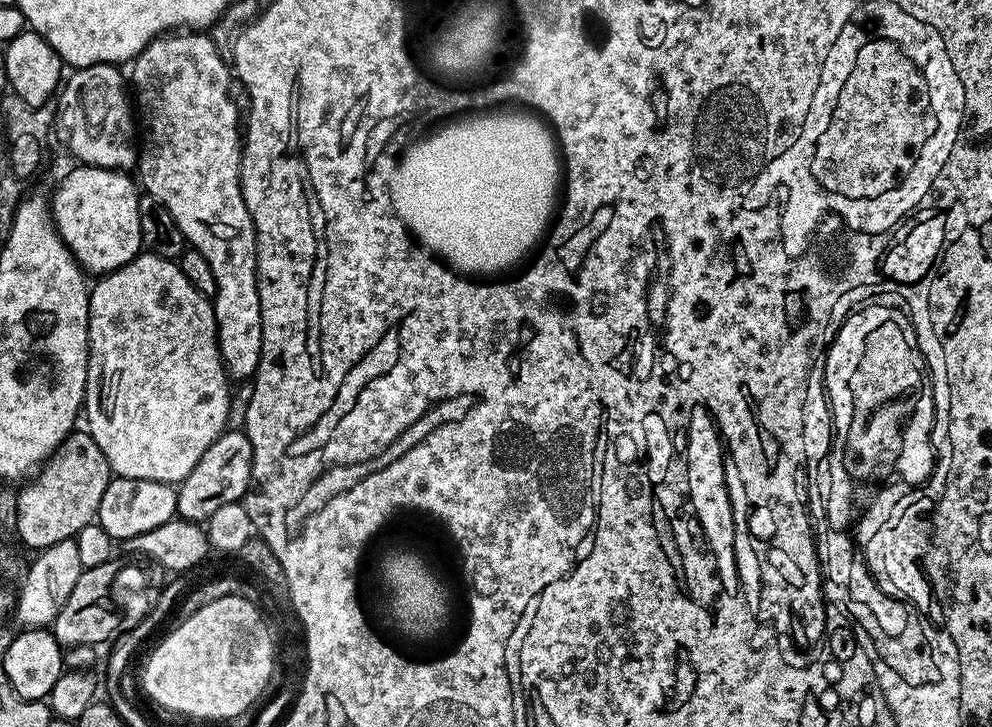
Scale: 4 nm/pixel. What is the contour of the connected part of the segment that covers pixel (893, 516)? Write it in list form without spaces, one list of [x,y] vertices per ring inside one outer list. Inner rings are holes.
[[[928,462],[928,471],[925,471],[924,476],[930,476],[930,478],[924,478],[924,476],[920,476],[920,480],[904,480],[904,476],[898,478],[898,482],[896,482],[898,484],[898,496],[890,508],[890,516],[886,520],[880,520],[880,524],[884,524],[882,528],[877,527],[869,533],[873,544],[870,548],[871,554],[874,556],[882,555],[883,564],[889,566],[891,574],[896,576],[898,580],[898,586],[902,592],[900,594],[904,595],[913,605],[916,603],[920,608],[933,605],[934,592],[920,563],[921,558],[930,548],[928,534],[930,511],[926,506],[922,506],[922,510],[918,512],[918,504],[926,502],[926,500],[922,500],[922,494],[926,492],[928,482],[932,482],[932,478],[938,476],[936,468],[938,468],[936,464]],[[914,508],[916,508],[916,512],[914,512]]]

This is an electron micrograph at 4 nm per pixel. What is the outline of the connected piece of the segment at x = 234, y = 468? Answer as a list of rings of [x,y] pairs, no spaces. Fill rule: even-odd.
[[[226,430],[198,458],[198,466],[190,470],[190,474],[179,485],[176,493],[176,511],[179,519],[193,522],[207,521],[218,506],[226,506],[243,501],[252,484],[252,447],[250,438],[242,430]]]

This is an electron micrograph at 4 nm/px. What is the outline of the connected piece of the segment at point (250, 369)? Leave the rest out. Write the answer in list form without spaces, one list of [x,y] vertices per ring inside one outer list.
[[[200,32],[168,35],[172,34],[161,34],[149,40],[130,64],[130,80],[136,83],[134,96],[138,101],[138,112],[144,115],[144,140],[141,139],[138,148],[138,180],[147,195],[166,206],[166,210],[176,219],[178,230],[182,230],[185,241],[198,249],[206,262],[210,262],[216,283],[211,306],[216,316],[216,341],[224,371],[233,381],[248,382],[255,377],[262,354],[262,310],[256,285],[256,227],[240,193],[242,132],[236,129],[240,116],[228,93],[228,87],[234,84],[234,80],[229,65],[228,68],[224,65],[210,37]]]

